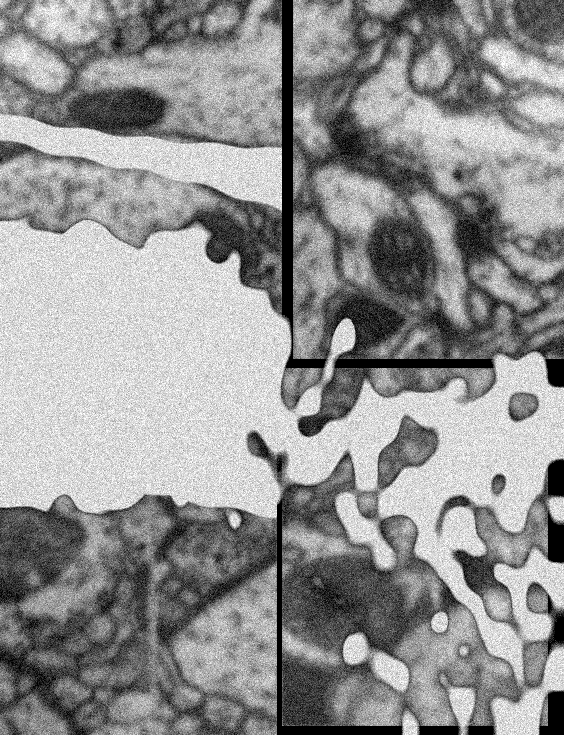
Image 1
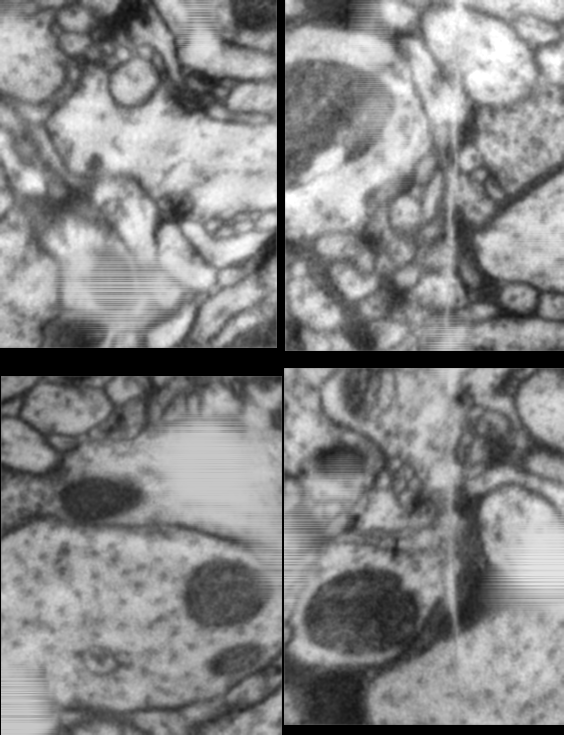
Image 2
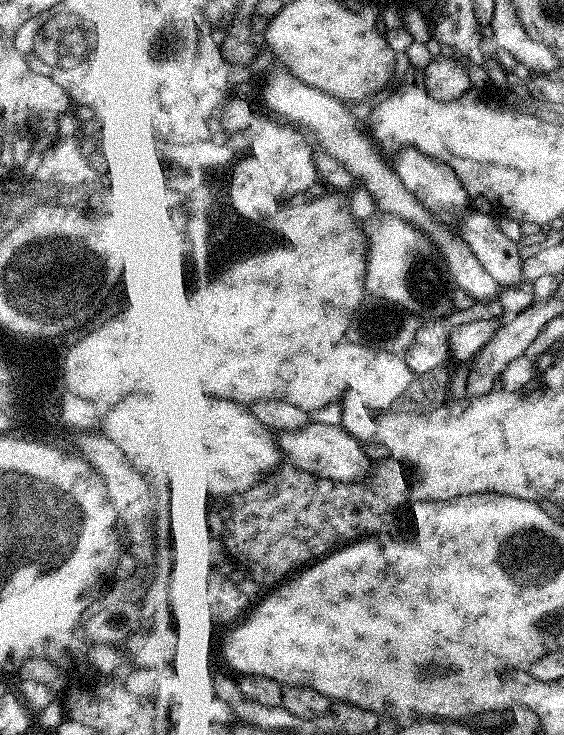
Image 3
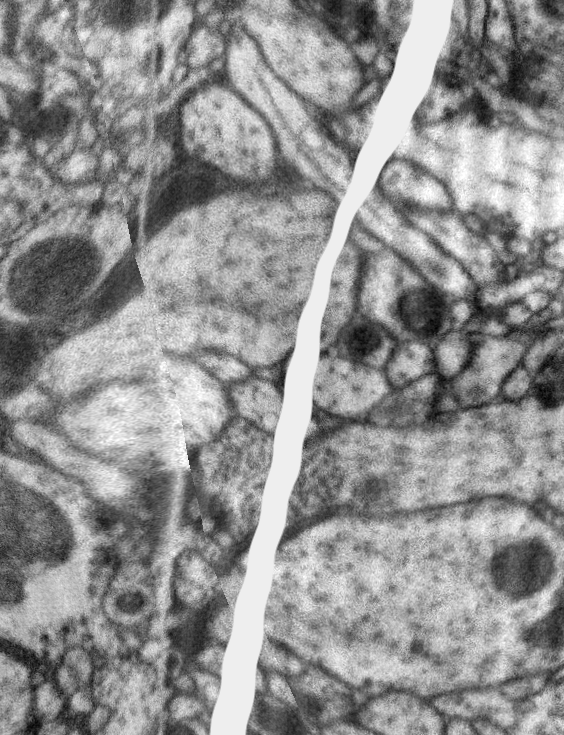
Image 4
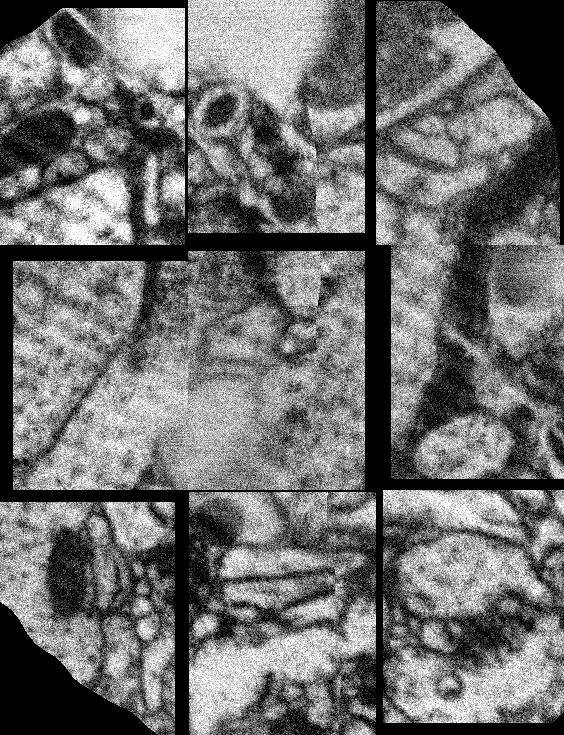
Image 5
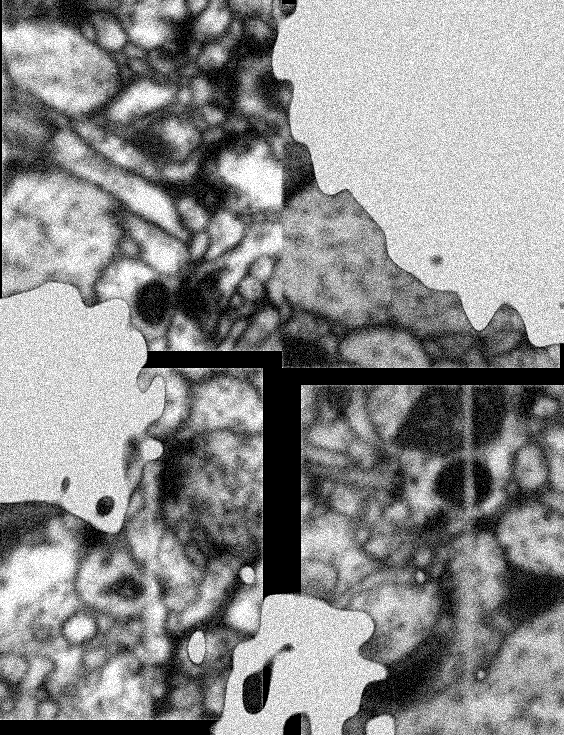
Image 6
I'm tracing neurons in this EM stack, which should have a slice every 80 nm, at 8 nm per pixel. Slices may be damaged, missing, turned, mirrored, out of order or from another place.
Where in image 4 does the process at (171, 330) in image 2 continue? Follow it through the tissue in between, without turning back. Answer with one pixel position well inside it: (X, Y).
(453, 355)

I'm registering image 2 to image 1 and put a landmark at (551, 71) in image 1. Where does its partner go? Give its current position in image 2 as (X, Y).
(266, 64)

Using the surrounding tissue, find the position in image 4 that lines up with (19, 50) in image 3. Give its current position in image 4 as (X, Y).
(46, 49)

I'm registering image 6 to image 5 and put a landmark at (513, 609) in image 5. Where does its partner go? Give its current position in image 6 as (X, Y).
(31, 7)

